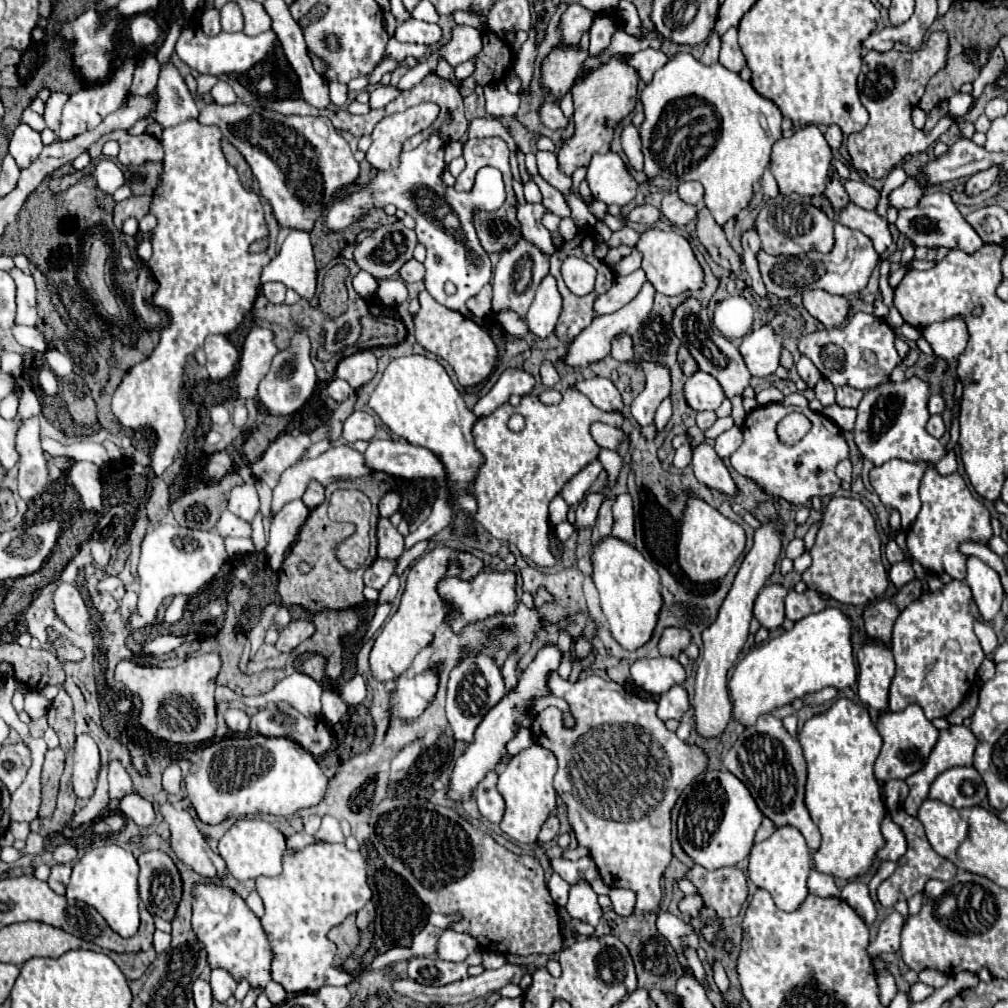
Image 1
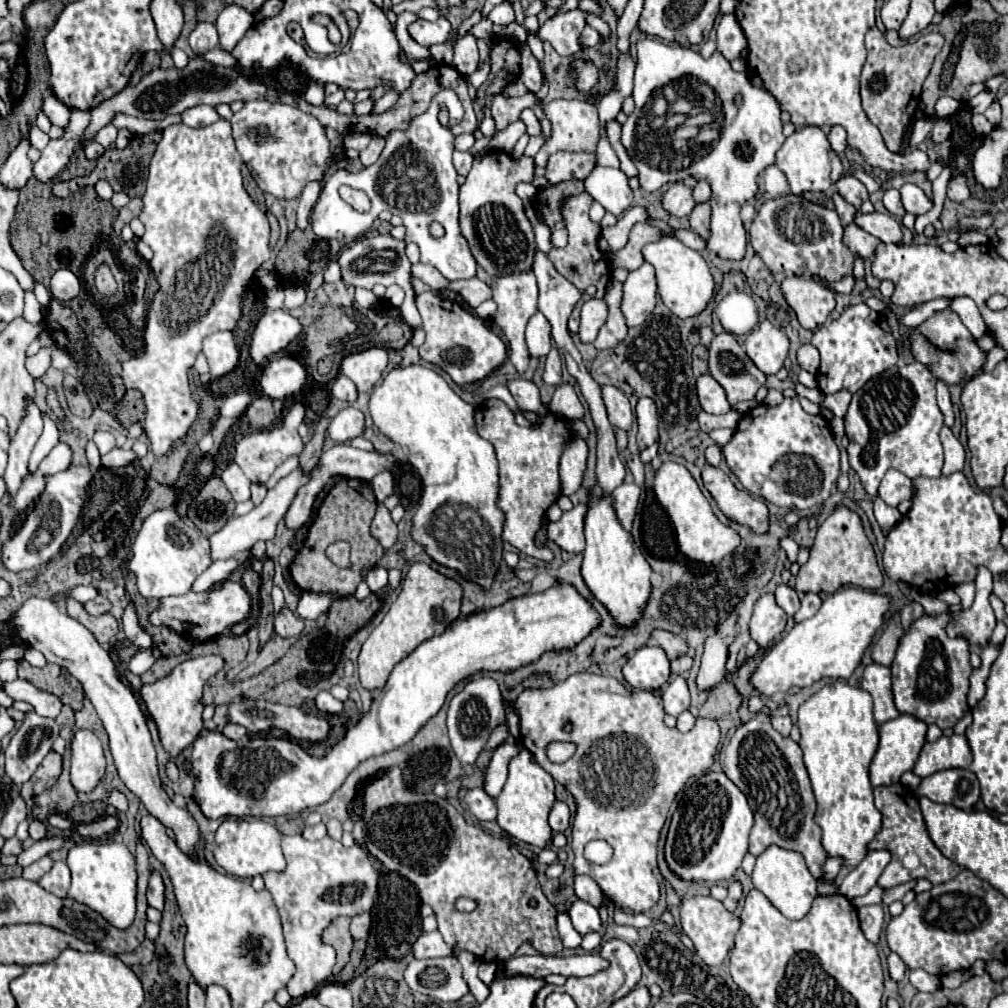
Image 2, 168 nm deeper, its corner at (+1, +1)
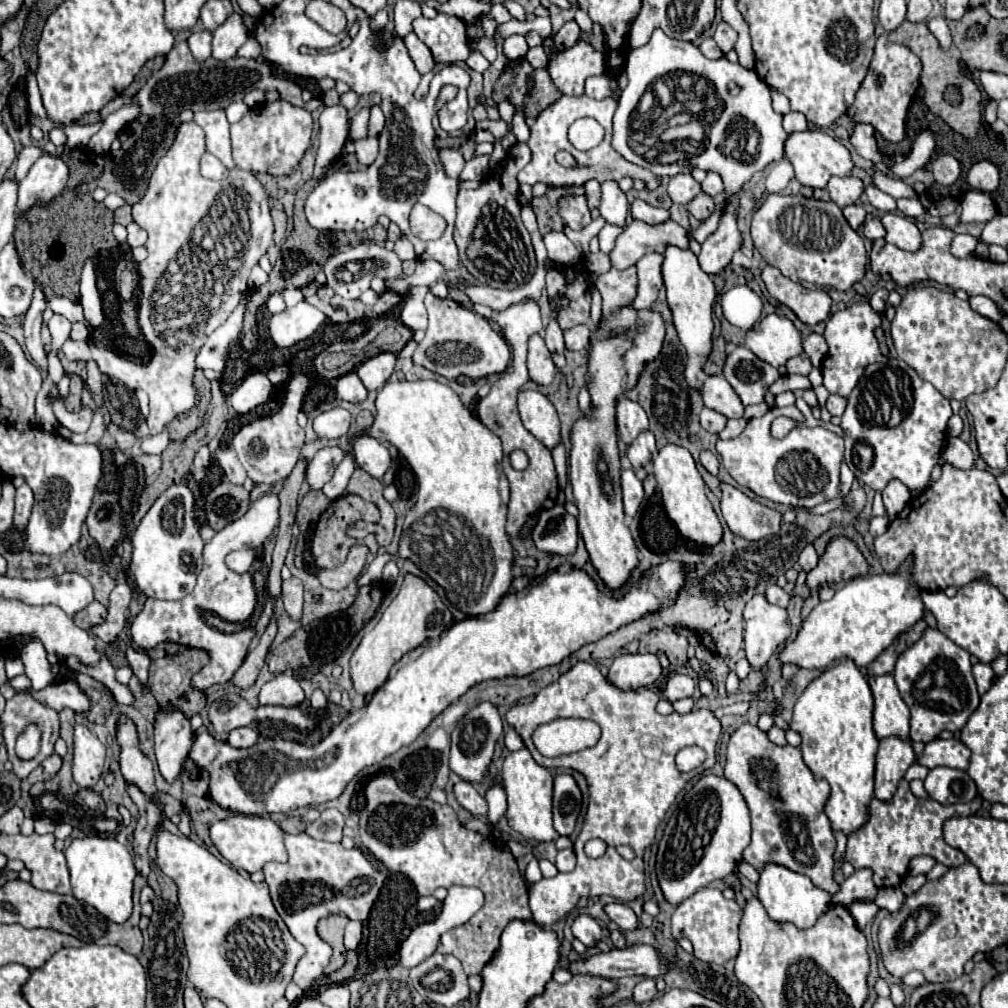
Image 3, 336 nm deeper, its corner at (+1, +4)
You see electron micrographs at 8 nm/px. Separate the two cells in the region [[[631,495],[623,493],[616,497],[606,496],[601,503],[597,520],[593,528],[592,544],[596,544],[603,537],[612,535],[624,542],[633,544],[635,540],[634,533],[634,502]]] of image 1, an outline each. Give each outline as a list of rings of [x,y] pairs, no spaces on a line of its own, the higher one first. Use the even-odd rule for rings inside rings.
[[[623,493],[616,497],[616,501],[612,507],[613,526],[612,534],[617,539],[633,544],[635,540],[634,533],[634,502],[631,495]]]
[[[606,496],[606,499],[601,503],[601,508],[599,509],[597,520],[592,530],[592,544],[598,543],[603,537],[612,535],[612,507],[615,501],[616,499],[614,497]]]

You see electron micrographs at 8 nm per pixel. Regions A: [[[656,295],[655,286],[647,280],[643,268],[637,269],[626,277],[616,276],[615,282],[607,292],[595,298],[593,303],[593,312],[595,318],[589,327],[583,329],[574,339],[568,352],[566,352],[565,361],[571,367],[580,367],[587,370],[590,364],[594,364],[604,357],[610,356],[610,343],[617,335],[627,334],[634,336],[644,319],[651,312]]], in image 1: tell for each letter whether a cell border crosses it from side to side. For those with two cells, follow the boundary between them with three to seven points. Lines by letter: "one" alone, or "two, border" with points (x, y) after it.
A: two, border (646, 279), (634, 296), (623, 306), (615, 312), (603, 314), (595, 318)

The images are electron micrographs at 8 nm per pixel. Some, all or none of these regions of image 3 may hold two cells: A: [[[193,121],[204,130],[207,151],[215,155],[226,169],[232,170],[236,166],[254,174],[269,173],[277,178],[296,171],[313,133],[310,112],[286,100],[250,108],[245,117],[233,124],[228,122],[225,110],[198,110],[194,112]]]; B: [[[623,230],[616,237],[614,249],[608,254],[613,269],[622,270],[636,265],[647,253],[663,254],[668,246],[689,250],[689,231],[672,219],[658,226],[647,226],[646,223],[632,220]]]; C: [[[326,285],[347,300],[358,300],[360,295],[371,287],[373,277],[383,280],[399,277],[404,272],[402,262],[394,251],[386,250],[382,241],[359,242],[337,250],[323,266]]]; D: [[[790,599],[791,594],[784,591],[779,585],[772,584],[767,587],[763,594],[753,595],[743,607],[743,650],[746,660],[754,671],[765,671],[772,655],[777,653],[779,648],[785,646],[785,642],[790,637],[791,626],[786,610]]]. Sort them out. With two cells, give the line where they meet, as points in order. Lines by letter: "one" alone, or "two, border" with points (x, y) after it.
A: two, border (231, 124), (229, 128), (230, 154), (235, 165)
B: one
C: one
D: two, border (763, 593), (768, 602), (785, 608)

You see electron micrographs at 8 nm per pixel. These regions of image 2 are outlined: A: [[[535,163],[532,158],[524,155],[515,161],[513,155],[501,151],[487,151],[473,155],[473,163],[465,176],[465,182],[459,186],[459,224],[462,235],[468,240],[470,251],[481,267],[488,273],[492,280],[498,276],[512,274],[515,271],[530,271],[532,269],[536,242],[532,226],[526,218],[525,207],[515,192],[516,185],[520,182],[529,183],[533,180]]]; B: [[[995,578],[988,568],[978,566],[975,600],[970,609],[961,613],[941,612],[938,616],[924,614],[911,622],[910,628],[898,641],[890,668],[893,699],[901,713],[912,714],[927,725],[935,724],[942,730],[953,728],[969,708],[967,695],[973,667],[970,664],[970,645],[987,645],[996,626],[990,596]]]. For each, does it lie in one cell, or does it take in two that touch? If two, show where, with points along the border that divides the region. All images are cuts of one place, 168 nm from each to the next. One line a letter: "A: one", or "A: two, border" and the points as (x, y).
A: one
B: two, border (951, 613), (946, 631), (951, 636), (962, 634), (971, 643)

